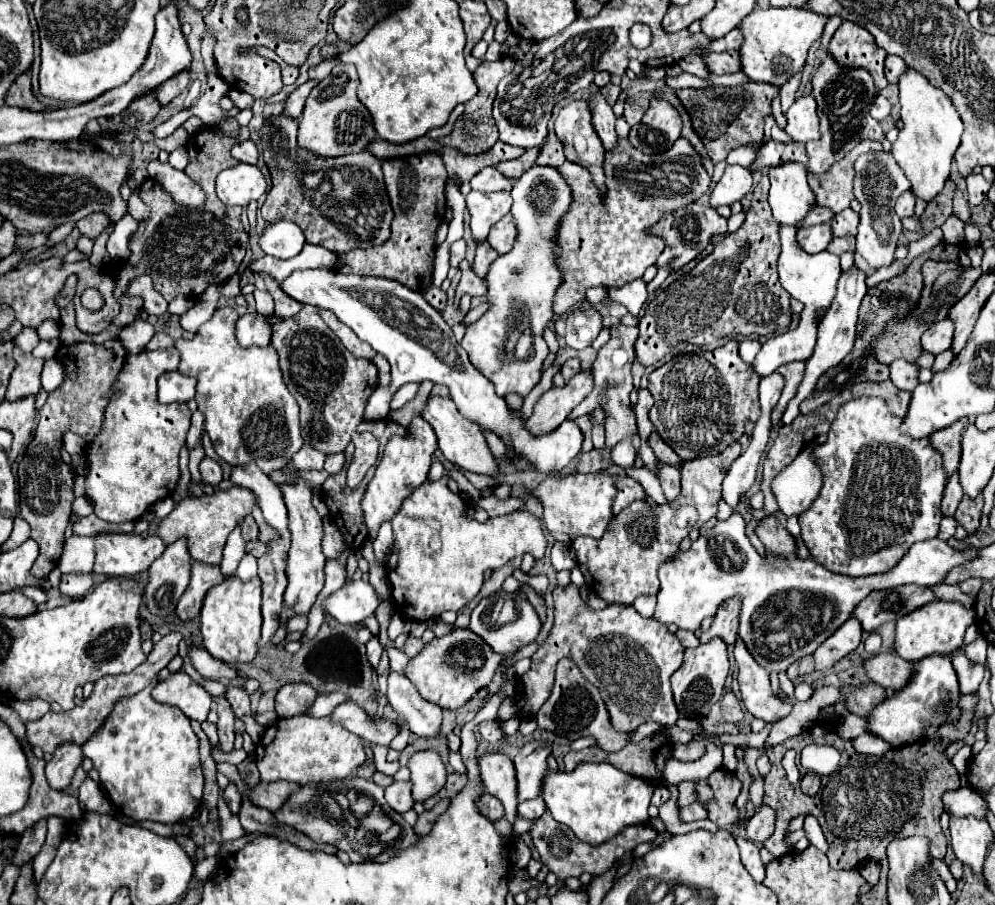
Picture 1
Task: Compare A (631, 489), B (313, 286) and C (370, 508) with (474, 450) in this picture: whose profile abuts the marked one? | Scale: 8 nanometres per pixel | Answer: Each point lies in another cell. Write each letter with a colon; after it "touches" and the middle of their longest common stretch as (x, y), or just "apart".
A: apart
B: touches (463, 415)
C: touches (432, 429)

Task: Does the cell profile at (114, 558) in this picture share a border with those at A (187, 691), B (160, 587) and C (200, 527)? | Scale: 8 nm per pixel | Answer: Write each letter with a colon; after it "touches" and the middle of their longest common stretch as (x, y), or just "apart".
A: apart
B: touches (156, 558)
C: touches (161, 540)

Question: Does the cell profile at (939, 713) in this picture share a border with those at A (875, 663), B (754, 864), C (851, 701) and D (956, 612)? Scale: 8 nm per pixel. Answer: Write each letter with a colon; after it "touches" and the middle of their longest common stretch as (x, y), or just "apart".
A: touches (908, 680)
B: apart
C: touches (876, 705)
D: touches (933, 654)

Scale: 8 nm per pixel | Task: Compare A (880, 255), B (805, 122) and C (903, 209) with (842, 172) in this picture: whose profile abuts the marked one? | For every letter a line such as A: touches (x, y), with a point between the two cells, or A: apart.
A: touches (854, 168)
B: apart
C: apart

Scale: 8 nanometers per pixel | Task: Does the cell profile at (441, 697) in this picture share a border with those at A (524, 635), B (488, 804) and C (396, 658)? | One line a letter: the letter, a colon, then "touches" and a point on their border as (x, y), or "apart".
A: touches (485, 642)
B: apart
C: touches (405, 665)

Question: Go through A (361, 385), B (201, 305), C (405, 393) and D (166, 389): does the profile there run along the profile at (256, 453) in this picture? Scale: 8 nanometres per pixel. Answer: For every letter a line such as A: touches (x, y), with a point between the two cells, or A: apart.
A: touches (289, 391)
B: touches (205, 321)
C: apart
D: touches (190, 375)

